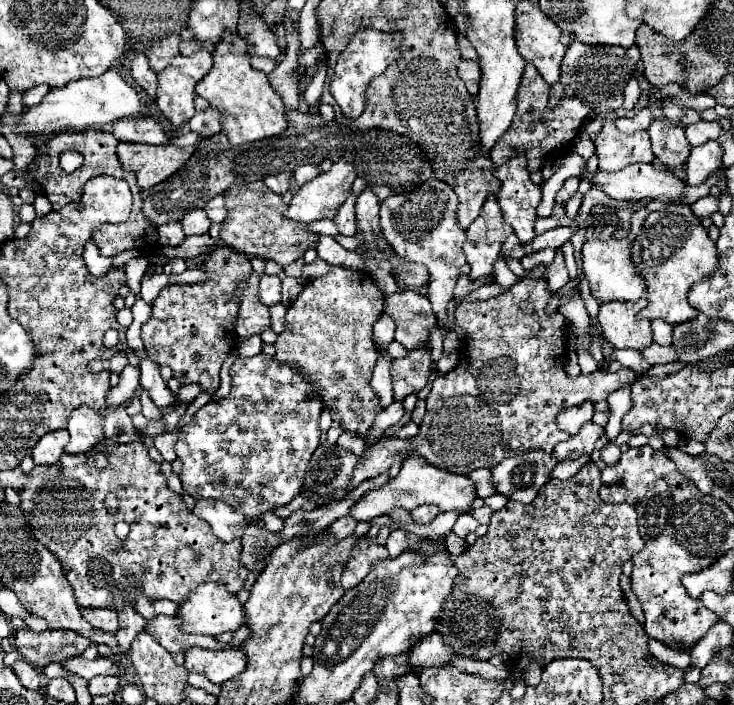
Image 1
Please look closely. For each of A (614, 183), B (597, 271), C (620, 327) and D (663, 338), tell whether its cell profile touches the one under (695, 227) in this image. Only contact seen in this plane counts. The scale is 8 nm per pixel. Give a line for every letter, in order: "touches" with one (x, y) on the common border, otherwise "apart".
A: touches (675, 202)
B: touches (638, 270)
C: touches (645, 317)
D: touches (664, 320)

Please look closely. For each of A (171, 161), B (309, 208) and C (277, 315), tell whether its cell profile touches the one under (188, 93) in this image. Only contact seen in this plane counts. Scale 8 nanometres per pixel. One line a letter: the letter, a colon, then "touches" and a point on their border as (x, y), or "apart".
A: apart
B: apart
C: apart

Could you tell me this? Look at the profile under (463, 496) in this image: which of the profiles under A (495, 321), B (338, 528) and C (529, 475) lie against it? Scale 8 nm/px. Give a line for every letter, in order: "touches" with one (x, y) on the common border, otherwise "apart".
A: touches (435, 465)
B: touches (353, 517)
C: apart

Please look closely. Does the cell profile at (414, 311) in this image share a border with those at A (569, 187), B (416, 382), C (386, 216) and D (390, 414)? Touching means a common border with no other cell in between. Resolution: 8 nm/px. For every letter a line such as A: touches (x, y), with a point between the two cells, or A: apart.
A: apart
B: touches (417, 346)
C: touches (431, 308)
D: apart

